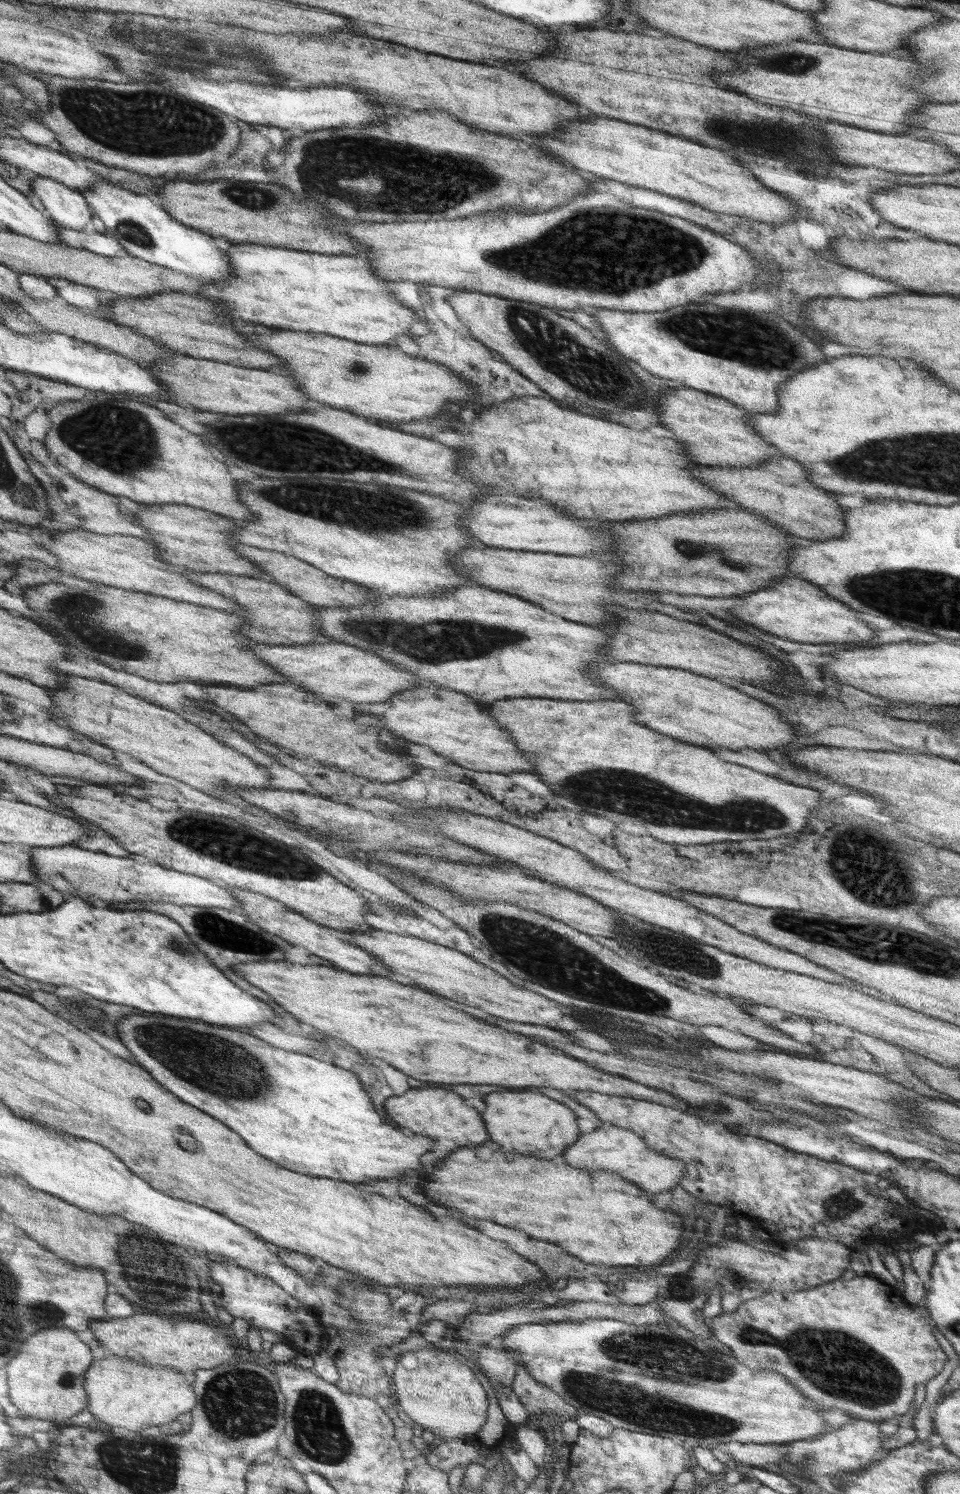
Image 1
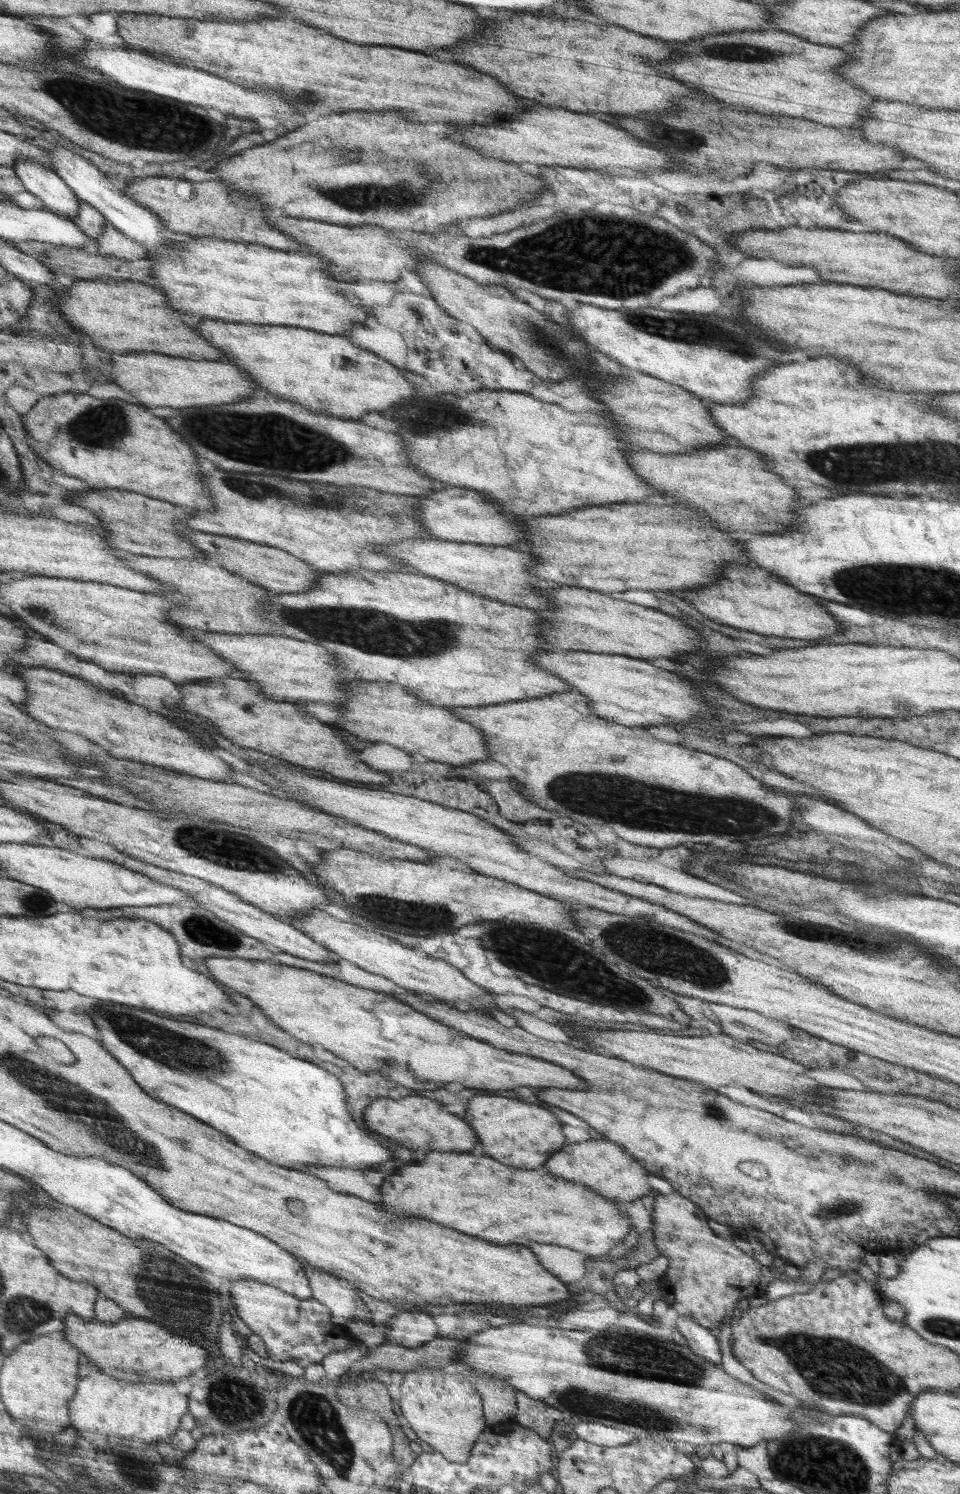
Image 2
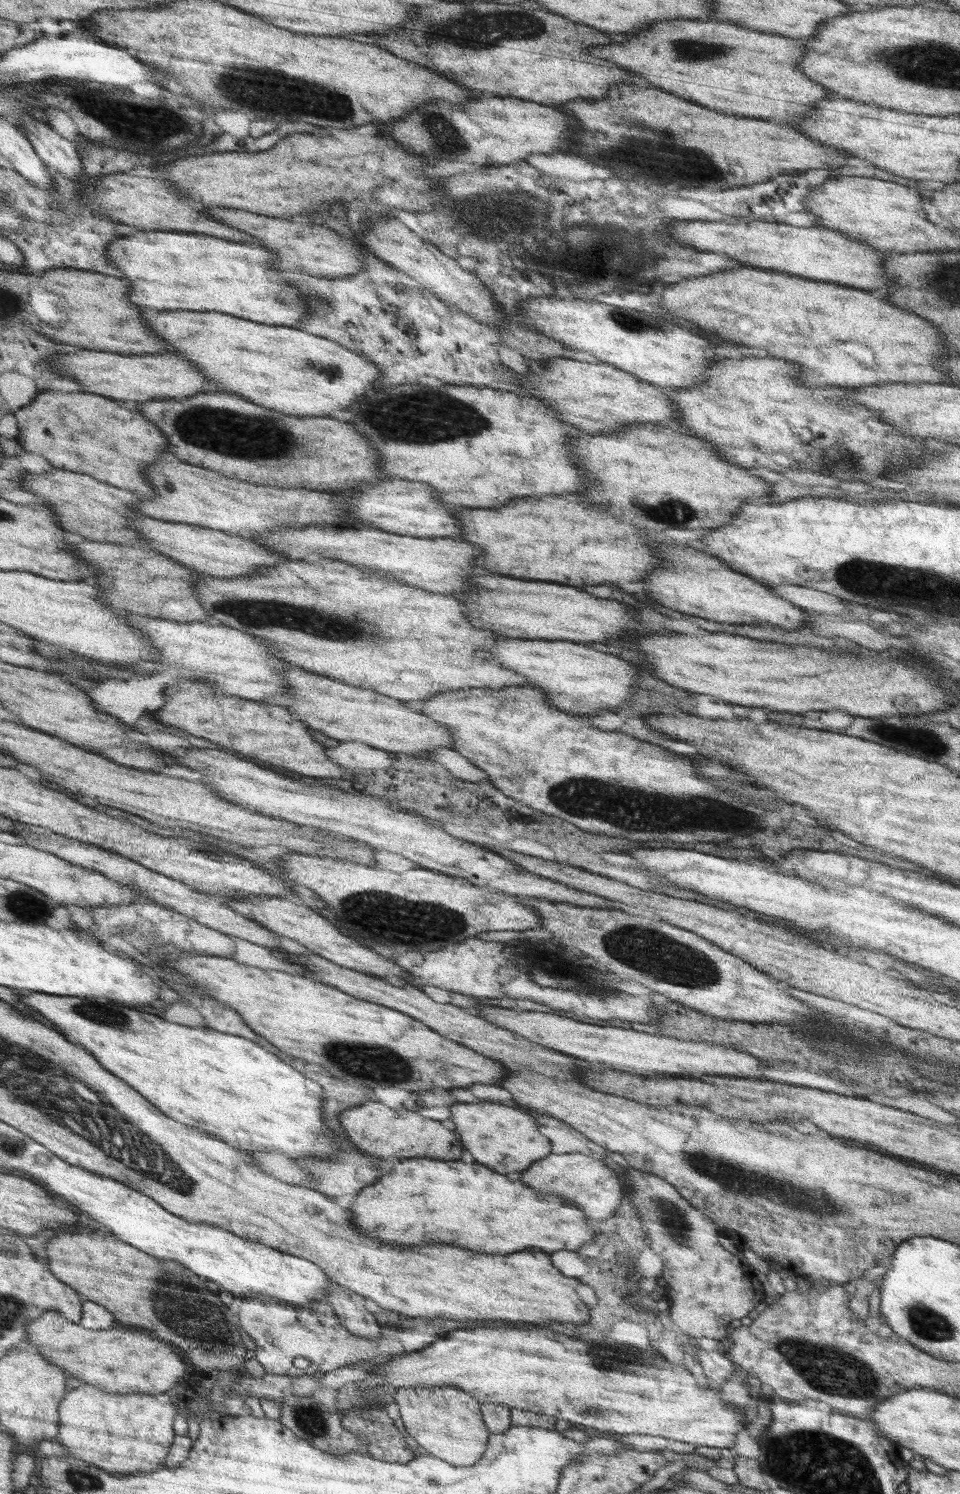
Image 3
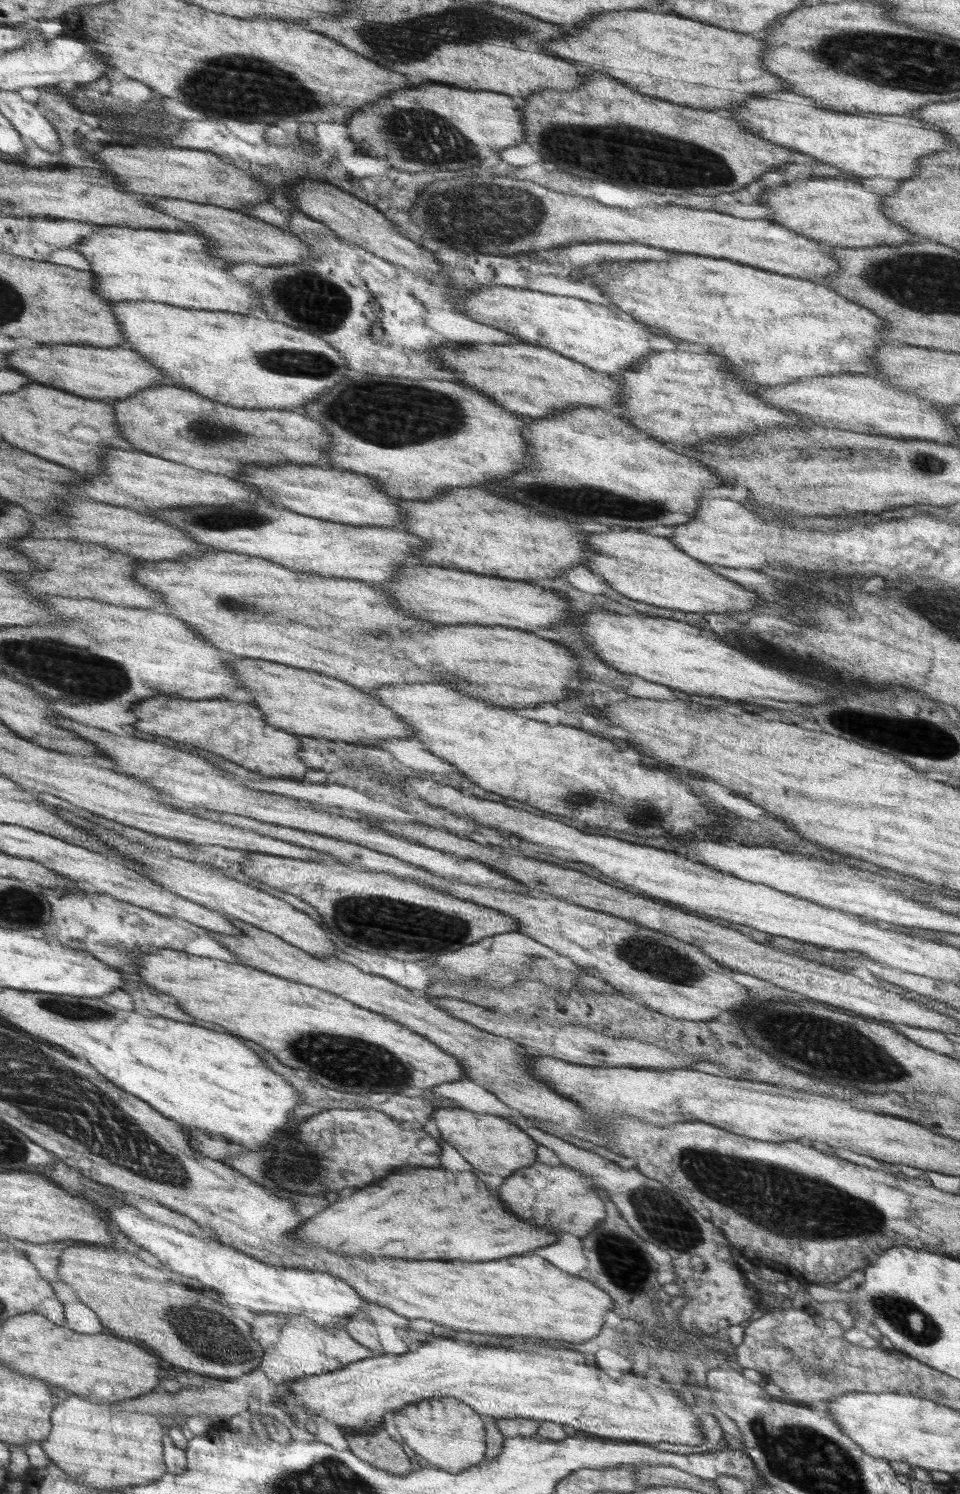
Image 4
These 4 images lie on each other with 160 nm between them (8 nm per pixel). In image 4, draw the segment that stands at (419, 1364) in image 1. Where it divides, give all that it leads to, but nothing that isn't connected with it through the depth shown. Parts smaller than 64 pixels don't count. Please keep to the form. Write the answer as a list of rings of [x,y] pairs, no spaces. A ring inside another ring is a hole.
[[[442,1396],[407,1404],[395,1412],[394,1424],[402,1440],[415,1454],[446,1472],[458,1474],[486,1458],[484,1422],[480,1414],[461,1399]]]

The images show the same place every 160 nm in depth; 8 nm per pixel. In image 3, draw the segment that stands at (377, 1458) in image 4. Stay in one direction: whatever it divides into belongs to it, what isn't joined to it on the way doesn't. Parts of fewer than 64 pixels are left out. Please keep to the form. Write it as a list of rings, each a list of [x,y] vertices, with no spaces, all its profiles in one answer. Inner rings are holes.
[[[370,1407],[370,1409],[342,1411],[344,1417],[341,1425],[352,1434],[365,1438],[367,1454],[386,1462],[406,1464],[410,1462],[416,1452],[408,1448],[404,1436],[384,1407]]]

